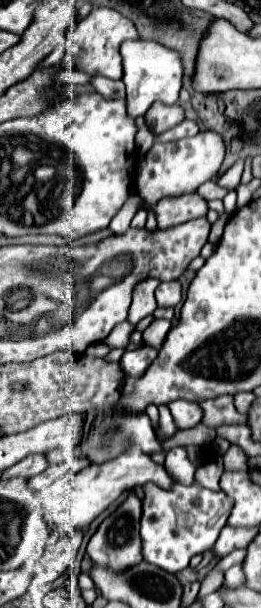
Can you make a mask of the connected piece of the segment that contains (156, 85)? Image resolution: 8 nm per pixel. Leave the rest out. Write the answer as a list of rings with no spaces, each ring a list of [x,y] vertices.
[[[128,40],[122,44],[120,54],[124,58],[122,80],[126,84],[126,112],[132,118],[144,116],[154,102],[162,102],[166,106],[178,102],[178,92],[182,88],[182,62],[174,50],[168,50],[152,40]]]

